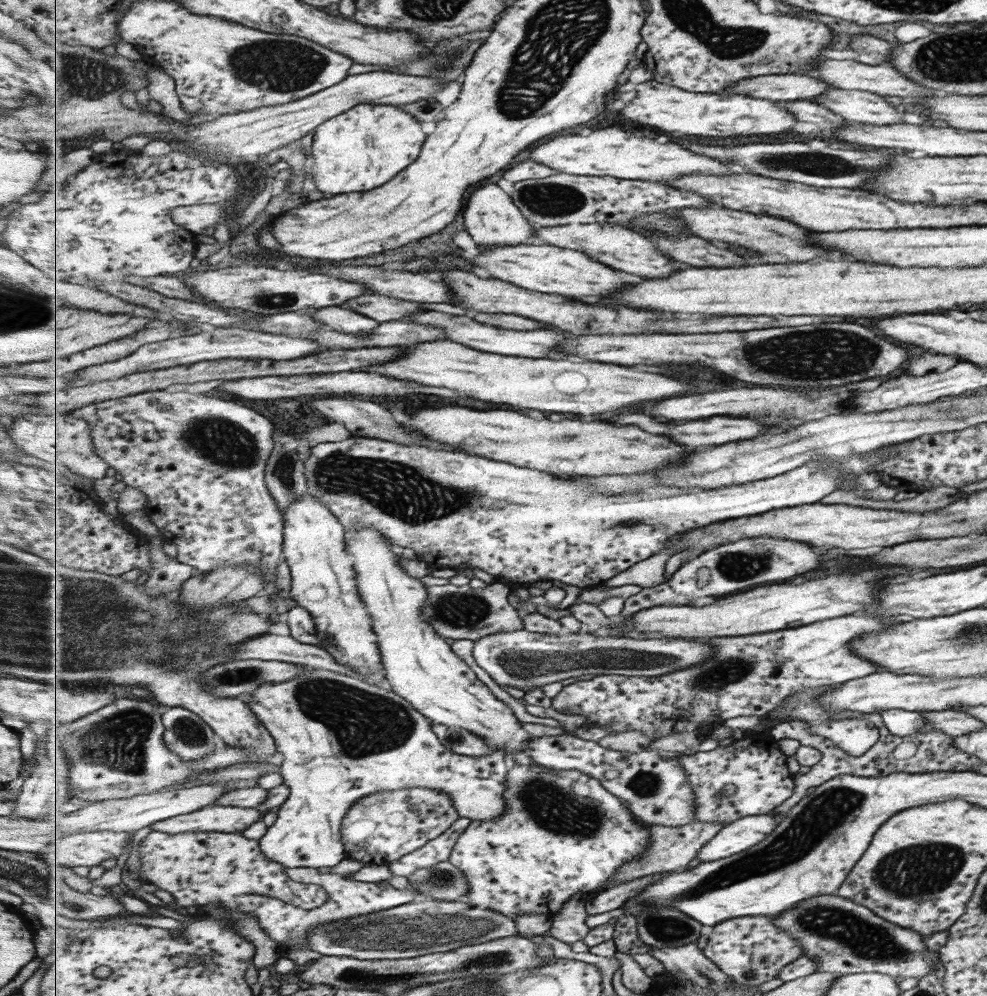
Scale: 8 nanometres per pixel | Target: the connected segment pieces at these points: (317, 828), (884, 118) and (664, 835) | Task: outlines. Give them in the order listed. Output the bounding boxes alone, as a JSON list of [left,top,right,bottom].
[[243,668,510,868],[813,86,905,126],[600,821,725,892]]

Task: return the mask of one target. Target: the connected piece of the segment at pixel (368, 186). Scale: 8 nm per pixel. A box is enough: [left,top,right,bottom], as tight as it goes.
[311,104,427,196]

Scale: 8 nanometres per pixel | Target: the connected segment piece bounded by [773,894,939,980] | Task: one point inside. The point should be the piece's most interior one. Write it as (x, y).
(842, 936)

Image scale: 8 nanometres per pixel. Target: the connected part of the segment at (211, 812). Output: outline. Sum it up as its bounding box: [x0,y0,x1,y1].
[151,806,262,833]

